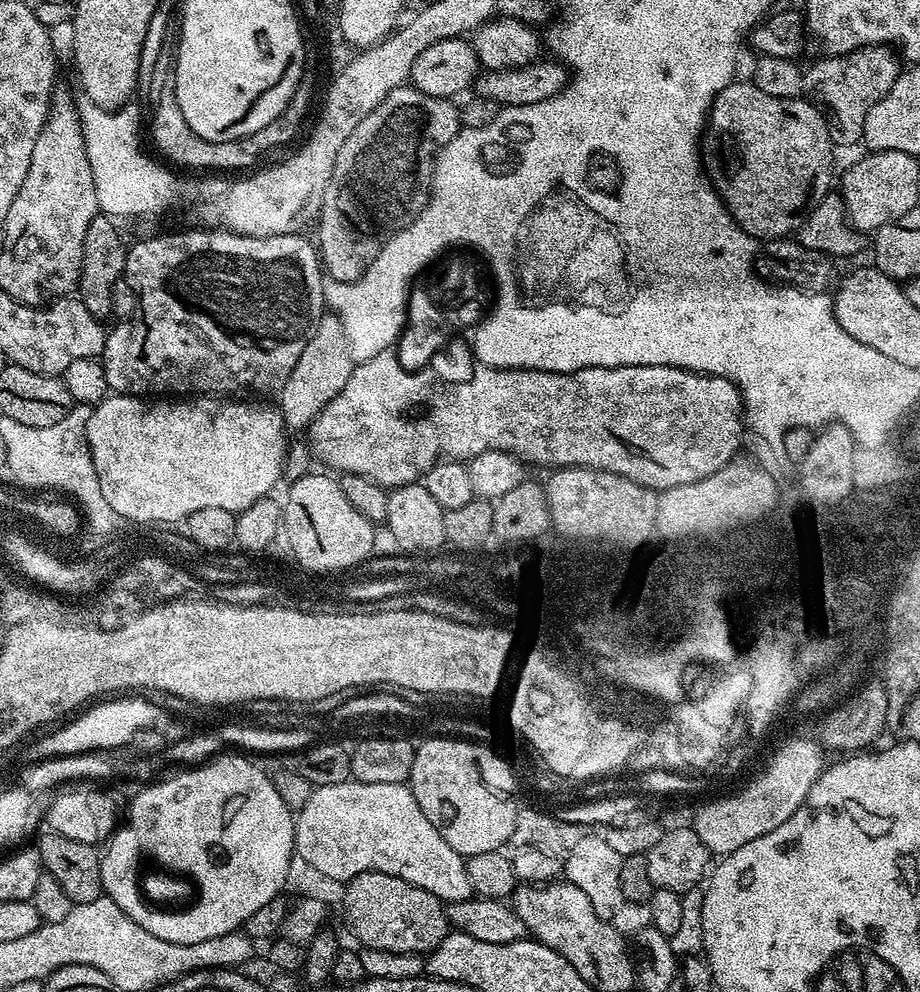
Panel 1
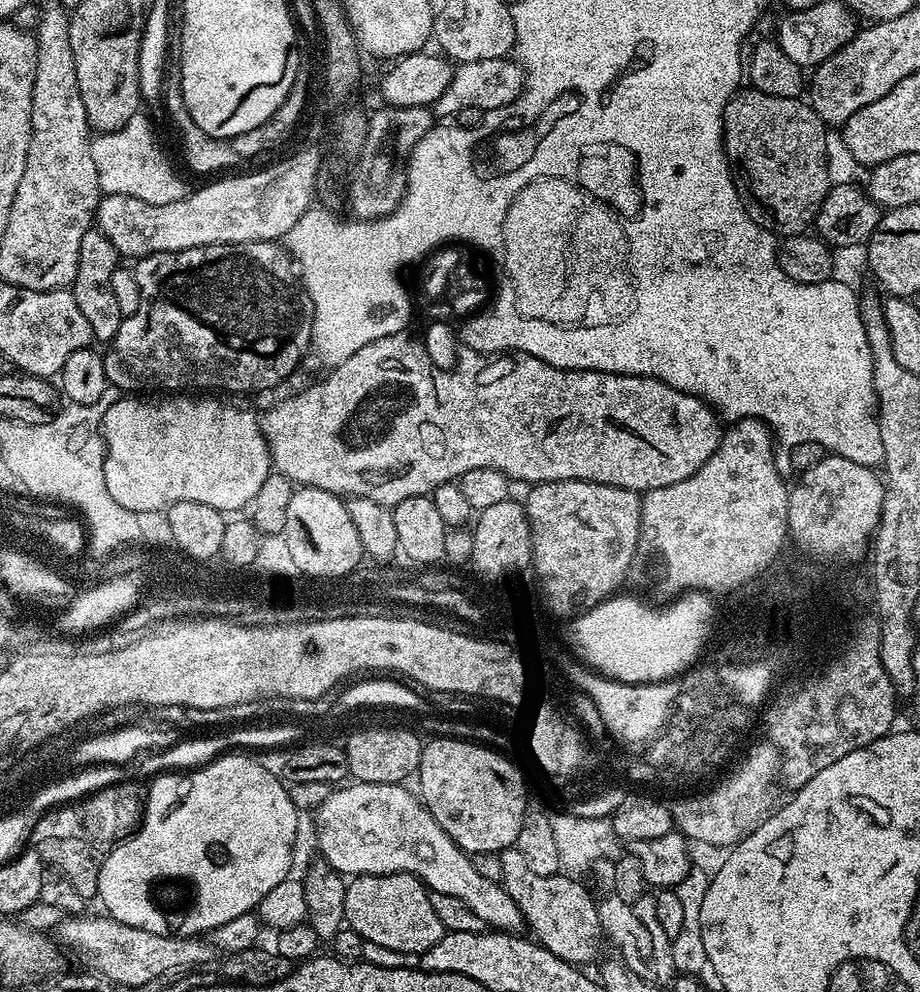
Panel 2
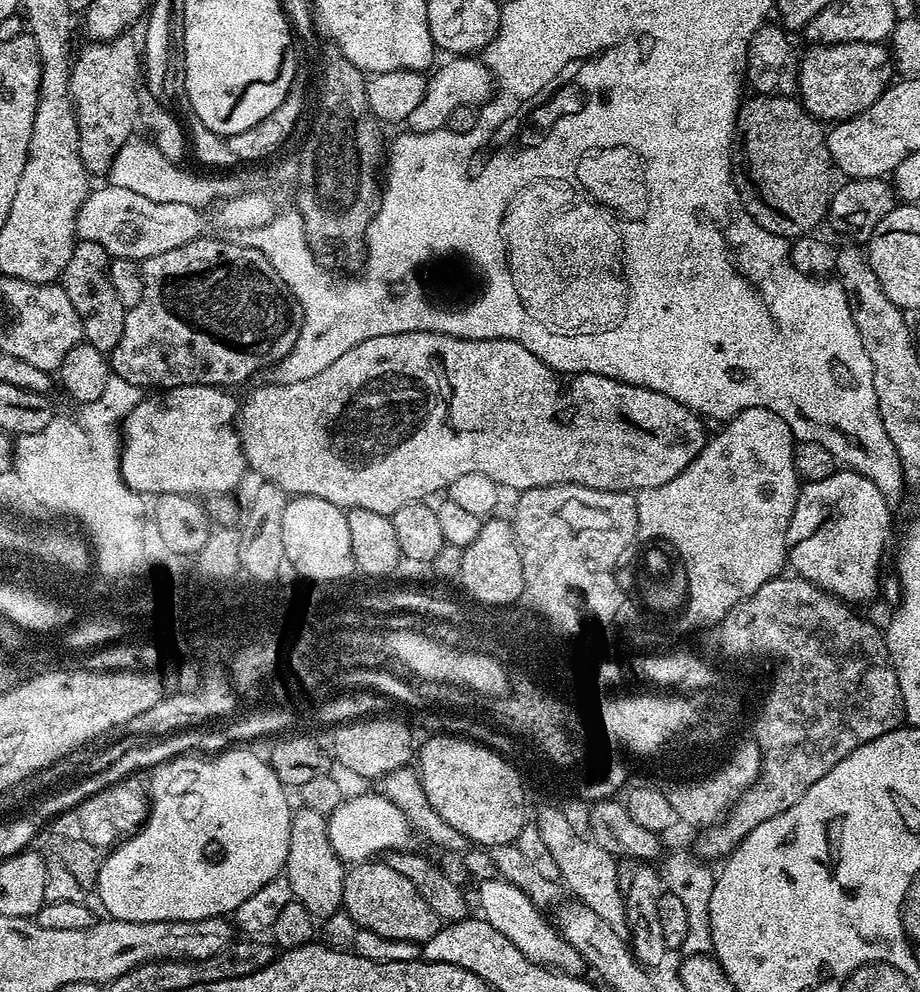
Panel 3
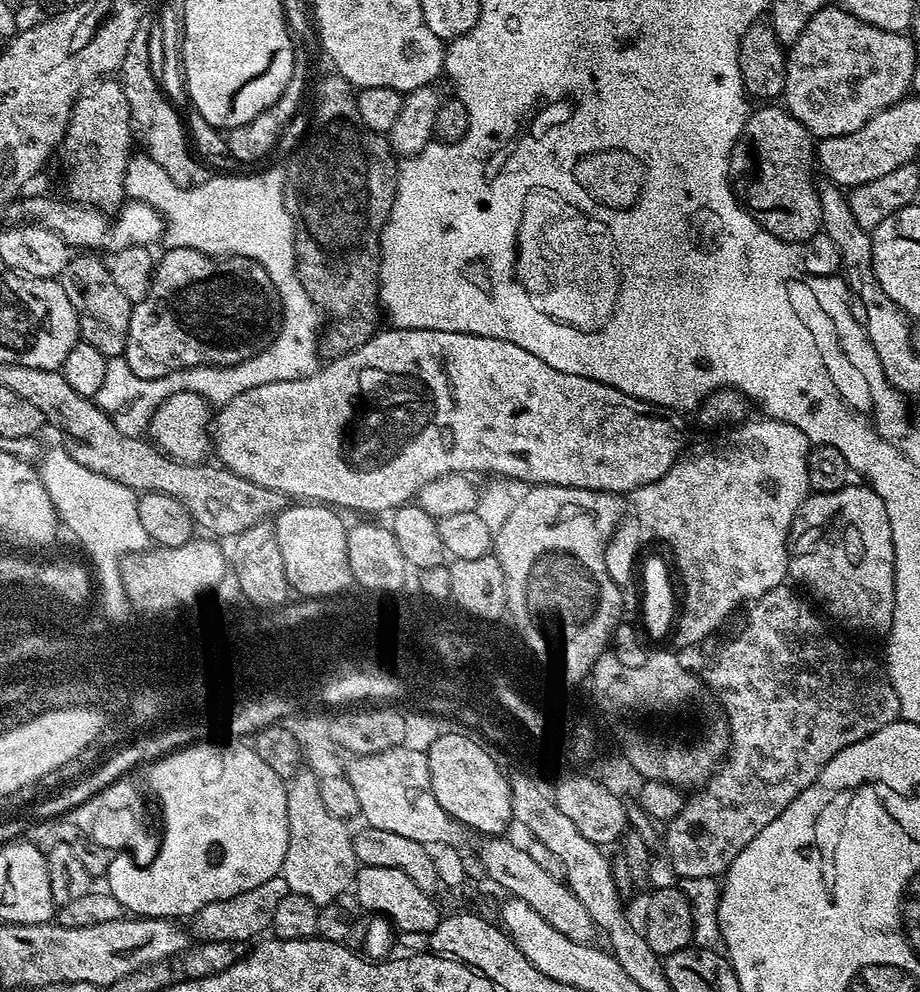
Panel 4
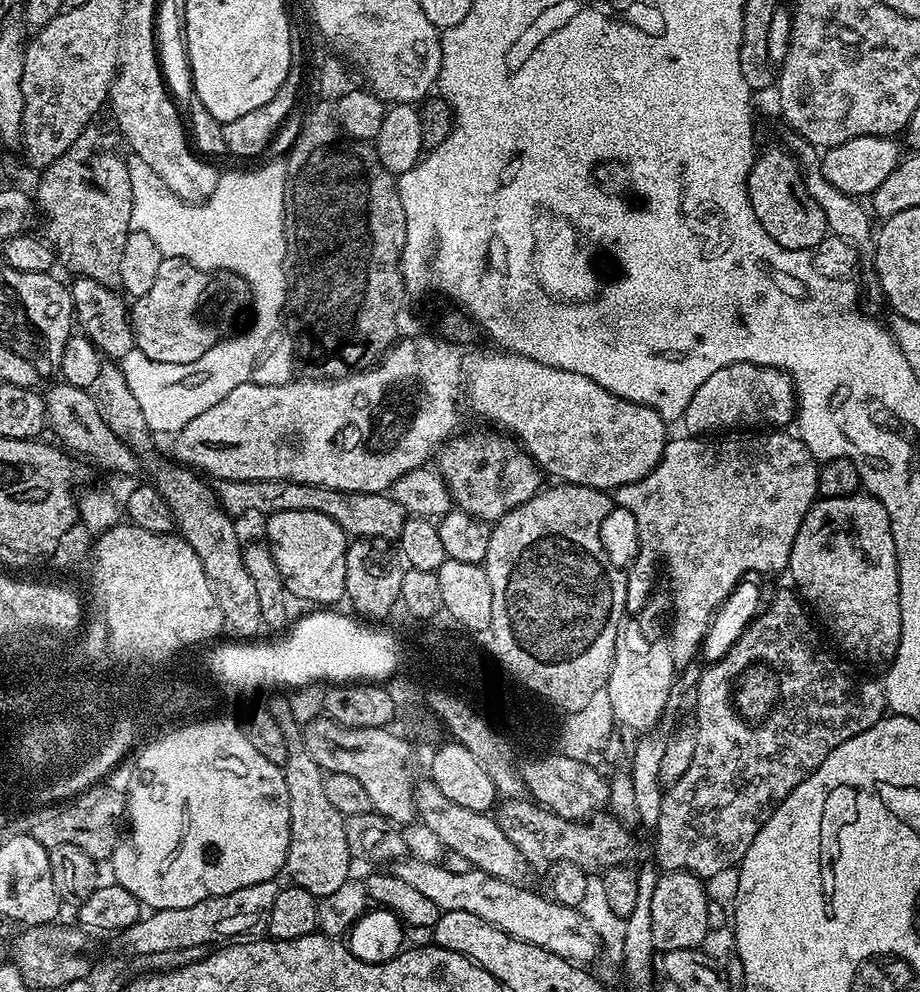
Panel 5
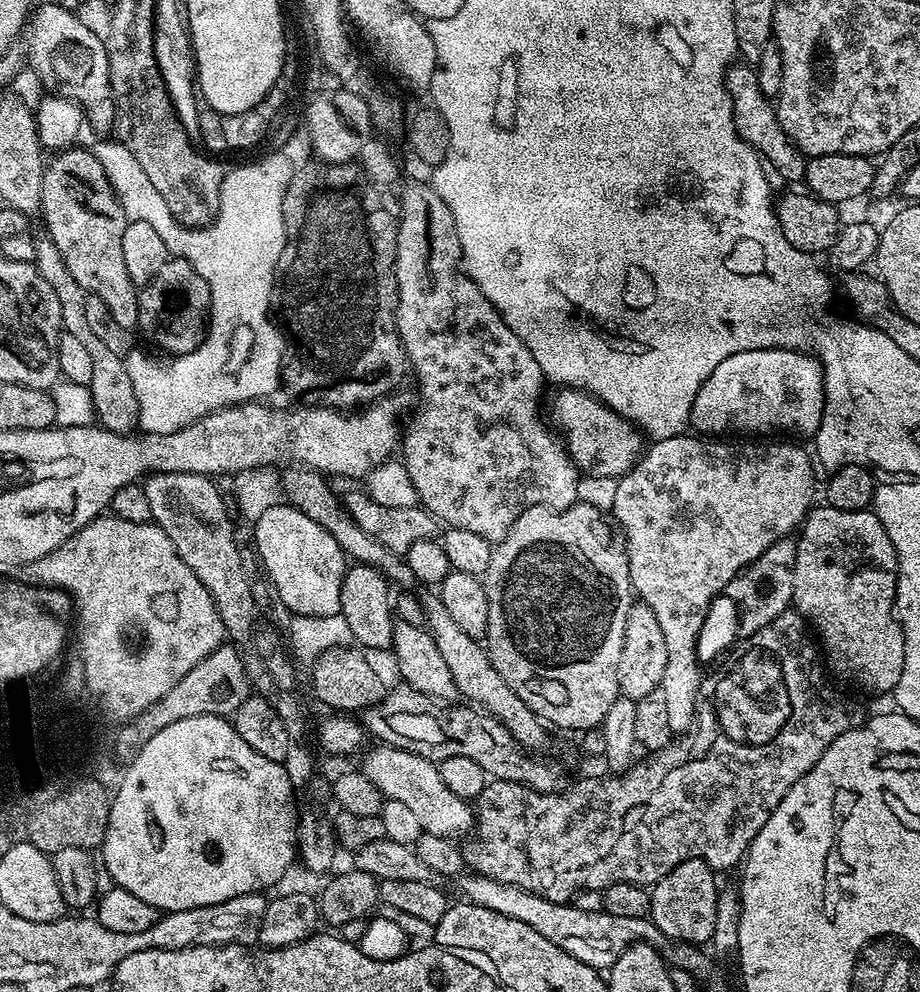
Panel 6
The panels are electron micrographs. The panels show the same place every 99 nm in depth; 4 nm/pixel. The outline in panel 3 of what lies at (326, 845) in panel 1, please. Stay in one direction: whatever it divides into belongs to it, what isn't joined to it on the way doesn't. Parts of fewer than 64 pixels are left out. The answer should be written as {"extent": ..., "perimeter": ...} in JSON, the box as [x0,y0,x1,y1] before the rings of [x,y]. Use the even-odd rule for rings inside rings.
{"extent":[327,794,586,976],"perimeter":[[[383,794],[368,796],[365,800],[349,795],[327,817],[329,842],[344,862],[368,862],[375,852],[387,854],[407,849],[413,833],[404,809]],[[503,878],[485,880],[479,885],[480,888],[480,908],[482,919],[490,922],[494,930],[506,934],[526,958],[535,964],[543,964],[546,968],[551,968],[558,972],[564,972],[567,976],[581,975],[585,971],[586,965],[582,954],[574,950],[570,942],[566,942],[559,931],[554,927],[553,921],[543,916],[541,909],[533,900],[524,893],[518,886],[509,884]]]}

